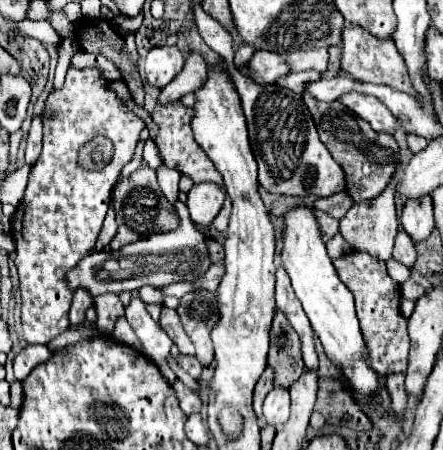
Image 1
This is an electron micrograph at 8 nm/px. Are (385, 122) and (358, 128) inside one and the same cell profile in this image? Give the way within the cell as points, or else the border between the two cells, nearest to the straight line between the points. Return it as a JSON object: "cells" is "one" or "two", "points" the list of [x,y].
{"cells":"two","points":[[338,100],[342,105],[356,113],[358,117],[367,121],[376,133],[393,135]]}

